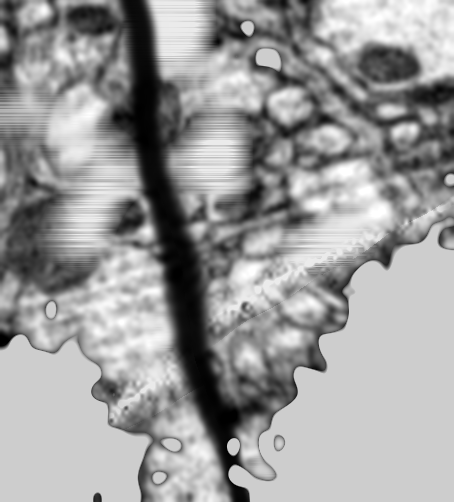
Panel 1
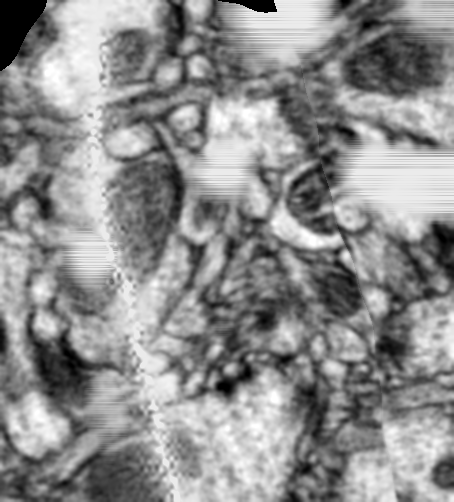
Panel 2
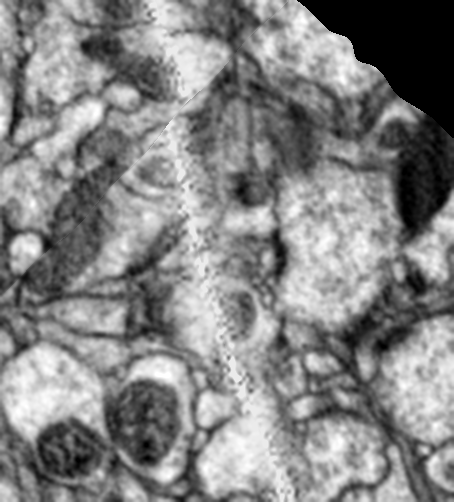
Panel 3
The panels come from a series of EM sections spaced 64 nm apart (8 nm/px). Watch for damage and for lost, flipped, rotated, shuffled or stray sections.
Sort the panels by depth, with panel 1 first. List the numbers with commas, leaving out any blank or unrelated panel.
1, 2, 3

